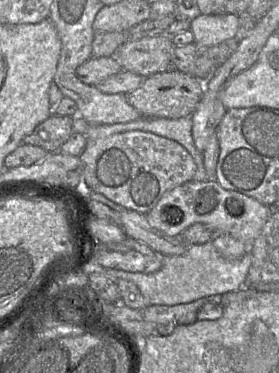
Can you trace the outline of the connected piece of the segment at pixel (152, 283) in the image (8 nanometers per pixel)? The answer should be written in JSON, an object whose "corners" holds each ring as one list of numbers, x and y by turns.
{"corners":[[209,241,204,244,187,245,183,255,162,256,162,267,153,273,105,269,104,275,113,282,120,279,133,282,150,305,177,305,241,289,245,286,251,264,251,253,246,253,236,260,229,260,223,257]]}

